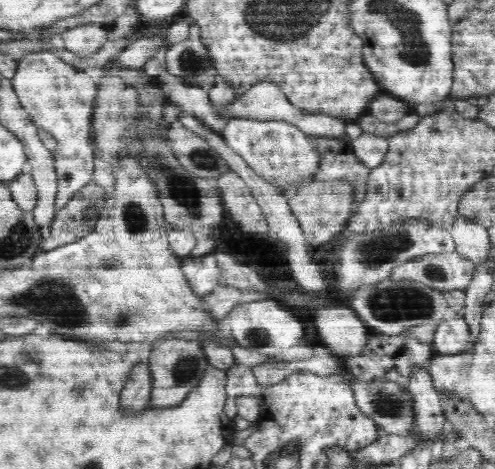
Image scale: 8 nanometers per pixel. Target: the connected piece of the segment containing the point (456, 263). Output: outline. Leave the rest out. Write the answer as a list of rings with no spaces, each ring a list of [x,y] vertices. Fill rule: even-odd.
[[[455,250],[440,254],[426,254],[405,261],[391,271],[389,278],[422,282],[442,292],[466,292],[474,282],[476,271],[477,266]]]

